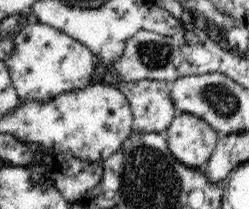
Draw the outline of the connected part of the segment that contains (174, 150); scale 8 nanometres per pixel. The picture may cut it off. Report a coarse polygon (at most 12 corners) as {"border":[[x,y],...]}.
{"border":[[178,112],[165,131],[181,164],[204,167],[220,137]]}

